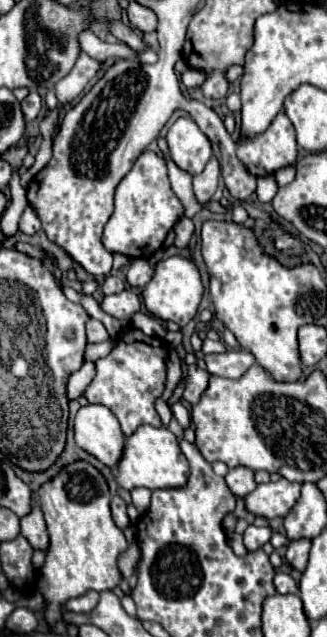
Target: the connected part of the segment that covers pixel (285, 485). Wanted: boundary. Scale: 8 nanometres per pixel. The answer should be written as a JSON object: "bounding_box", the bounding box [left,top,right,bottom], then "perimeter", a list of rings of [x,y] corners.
{"bounding_box":[245,478,299,518],"perimeter":[[[285,478],[277,482],[259,484],[251,494],[245,496],[245,506],[249,512],[265,518],[287,516],[287,510],[299,500],[299,482],[287,482]]]}

